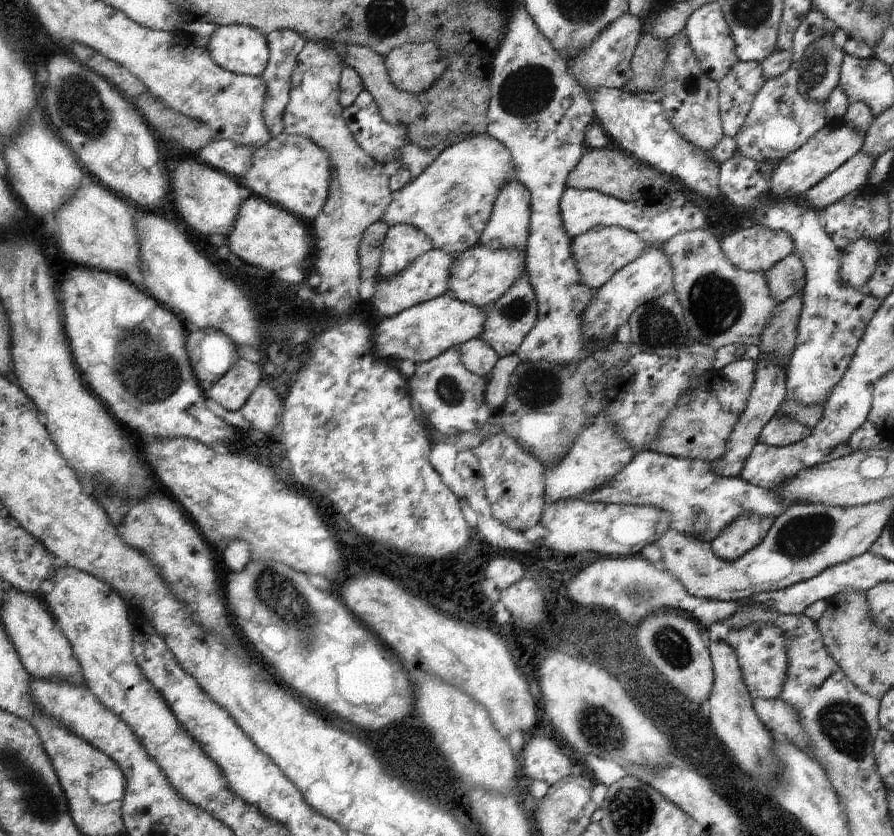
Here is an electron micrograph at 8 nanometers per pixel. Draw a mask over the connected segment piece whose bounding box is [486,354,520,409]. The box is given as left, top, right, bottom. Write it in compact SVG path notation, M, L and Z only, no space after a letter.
M516 354L500 357L494 369L488 374L486 401L492 408L503 406L506 401L510 378L519 363L520 360Z

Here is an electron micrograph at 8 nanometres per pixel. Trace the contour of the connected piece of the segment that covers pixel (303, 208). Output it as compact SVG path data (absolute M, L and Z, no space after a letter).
M285 131L273 137L265 146L253 150L250 169L240 178L242 185L254 196L312 222L324 209L329 194L329 181L329 159L325 151L308 138L290 135Z

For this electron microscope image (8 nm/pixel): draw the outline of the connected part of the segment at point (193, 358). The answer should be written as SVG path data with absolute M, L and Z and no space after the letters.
M212 328L188 333L186 351L193 372L203 386L218 382L240 358L234 342Z

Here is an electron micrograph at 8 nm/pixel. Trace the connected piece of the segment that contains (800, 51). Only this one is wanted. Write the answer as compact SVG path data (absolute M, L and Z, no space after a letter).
M812 6L804 22L802 22L795 31L792 41L793 63L800 61L804 56L804 50L806 50L812 42L824 35L824 29L829 29L830 33L834 34L840 27L832 24L824 13L818 11L815 6Z

